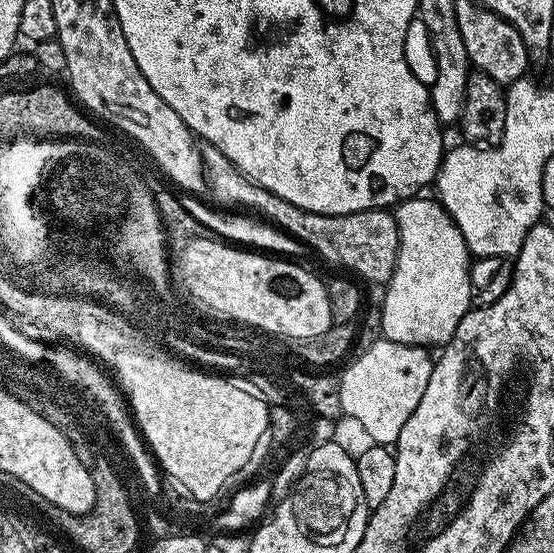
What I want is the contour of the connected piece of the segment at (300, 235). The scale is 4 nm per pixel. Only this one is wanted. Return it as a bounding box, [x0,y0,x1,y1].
[201,143,398,281]

